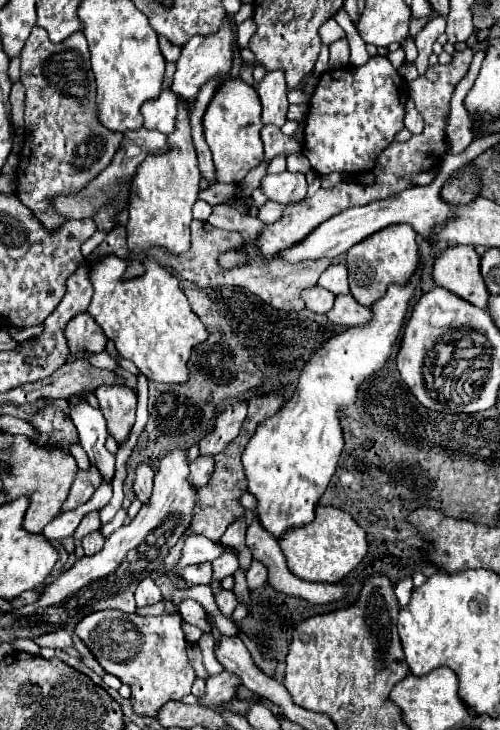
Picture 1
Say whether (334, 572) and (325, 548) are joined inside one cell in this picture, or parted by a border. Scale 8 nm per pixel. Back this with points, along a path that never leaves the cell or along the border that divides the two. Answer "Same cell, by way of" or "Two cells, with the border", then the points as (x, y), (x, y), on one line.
Same cell, by way of (323, 562)

